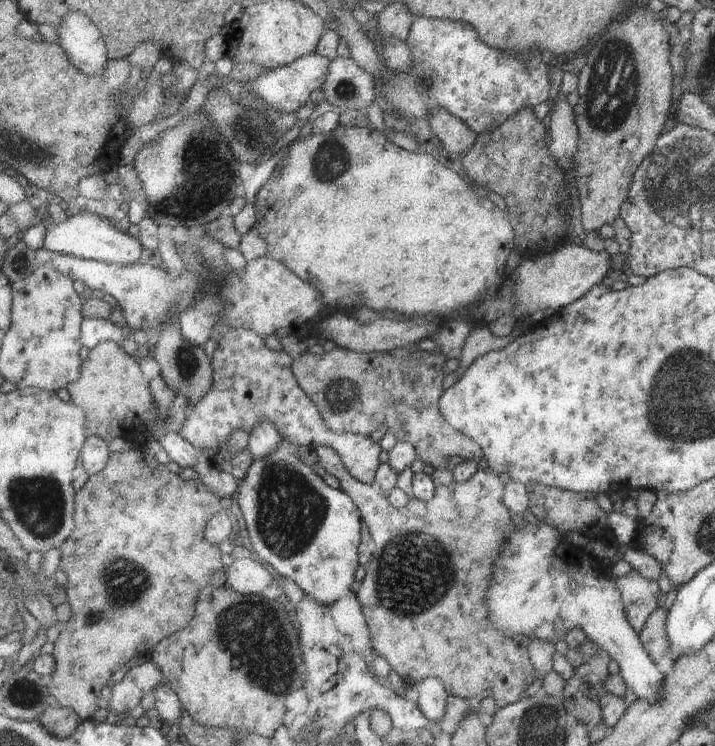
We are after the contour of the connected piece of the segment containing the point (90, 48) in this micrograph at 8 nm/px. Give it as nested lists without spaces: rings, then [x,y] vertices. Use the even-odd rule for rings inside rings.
[[[69,11],[55,28],[69,60],[85,74],[99,74],[109,62],[102,32],[84,12]]]

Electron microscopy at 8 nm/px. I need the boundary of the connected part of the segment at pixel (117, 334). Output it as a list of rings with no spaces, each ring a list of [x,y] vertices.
[[[84,319],[82,324],[82,344],[89,350],[105,341],[115,341],[121,345],[129,337],[133,338],[133,334],[127,327],[121,328],[109,319]]]

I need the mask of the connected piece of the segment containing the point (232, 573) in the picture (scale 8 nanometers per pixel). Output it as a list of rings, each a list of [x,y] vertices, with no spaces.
[[[253,556],[235,560],[227,570],[226,585],[242,595],[260,595],[267,586],[277,583],[275,574]]]

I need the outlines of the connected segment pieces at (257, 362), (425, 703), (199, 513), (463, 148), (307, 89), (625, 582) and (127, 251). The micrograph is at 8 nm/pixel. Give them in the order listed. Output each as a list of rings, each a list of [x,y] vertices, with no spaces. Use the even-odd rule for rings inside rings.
[[[229,329],[217,343],[218,347],[211,356],[214,368],[214,381],[209,394],[206,394],[196,405],[190,406],[181,434],[193,443],[199,450],[220,447],[227,442],[232,432],[238,428],[245,429],[249,434],[259,423],[264,420],[271,421],[283,439],[287,439],[299,446],[326,446],[334,448],[348,471],[362,483],[371,484],[375,474],[381,466],[381,446],[372,438],[365,438],[355,433],[335,432],[325,422],[320,413],[320,408],[313,399],[301,388],[297,377],[294,375],[293,358],[287,352],[274,351],[266,345],[266,340],[251,329]]]
[[[429,677],[413,684],[419,693],[418,705],[429,720],[439,724],[445,716],[449,694],[443,681],[437,677]]]
[[[141,448],[111,453],[105,470],[88,476],[81,489],[75,492],[77,528],[59,549],[62,552],[60,569],[69,579],[65,591],[71,617],[62,626],[55,642],[53,656],[58,667],[50,679],[50,693],[61,706],[77,713],[80,724],[92,720],[99,710],[101,690],[108,686],[117,670],[139,654],[148,656],[164,638],[179,633],[192,623],[200,592],[211,585],[211,576],[217,570],[225,568],[221,550],[204,537],[208,522],[225,506],[226,502],[203,486],[198,478],[183,480]],[[133,576],[143,580],[137,590],[133,588],[133,602],[145,606],[111,604],[111,598],[115,600],[113,594],[131,594]]]
[[[436,106],[430,110],[428,116],[430,117],[428,124],[441,144],[450,152],[456,152],[463,157],[476,143],[475,131],[446,108]]]
[[[315,52],[313,54],[301,57],[291,64],[277,67],[267,74],[261,75],[250,83],[245,83],[249,93],[260,98],[267,106],[279,113],[290,113],[299,110],[309,96],[317,89],[321,89],[325,84],[332,59],[321,56]]]
[[[636,571],[624,577],[613,577],[613,580],[623,596],[628,621],[638,635],[647,617],[657,607],[659,587],[656,582],[643,579]]]
[[[81,210],[76,215],[67,217],[61,224],[51,221],[46,226],[47,238],[44,238],[45,247],[55,250],[54,254],[66,254],[104,263],[136,265],[143,256],[143,243],[131,234],[115,228],[107,218],[91,212]]]

